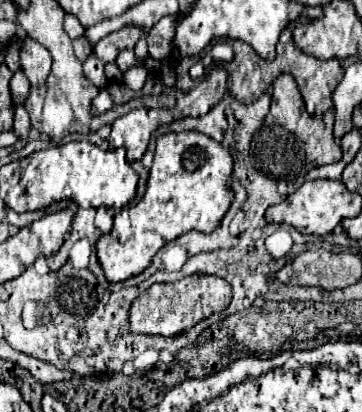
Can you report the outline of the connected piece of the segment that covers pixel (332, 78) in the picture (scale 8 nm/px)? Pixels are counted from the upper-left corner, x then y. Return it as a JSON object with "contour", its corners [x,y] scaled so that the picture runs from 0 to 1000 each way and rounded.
{"contour":[[[801,53],[785,68],[785,78],[773,83],[773,102],[762,112],[762,155],[768,155],[773,175],[807,180],[812,194],[823,199],[823,214],[829,214],[829,223],[840,233],[840,248],[845,248],[845,267],[867,282],[890,282],[901,267],[917,262],[917,223],[923,223],[928,204],[945,194],[950,170],[945,170],[945,160],[928,141],[878,146],[878,141],[834,126],[829,117],[818,117],[812,97],[807,97],[807,68],[812,68],[812,53]]]}

